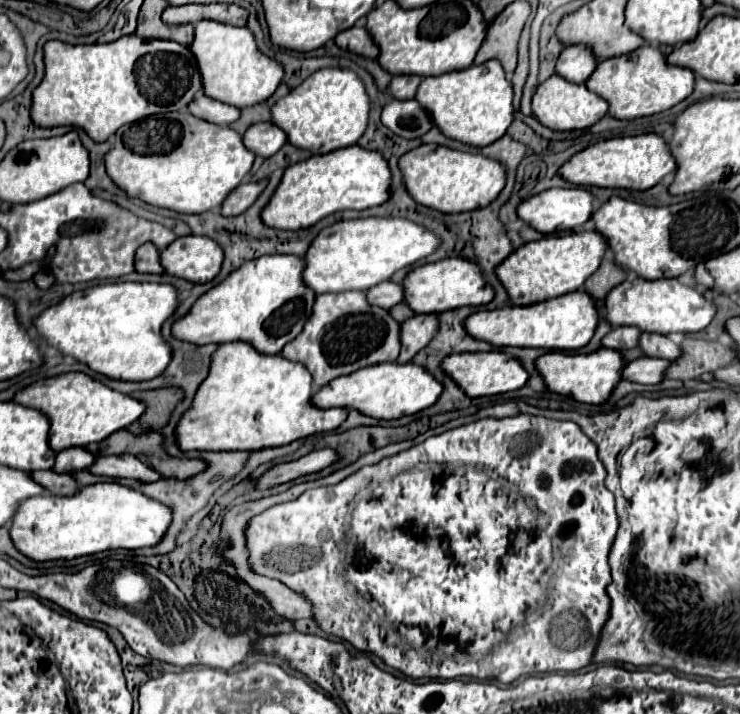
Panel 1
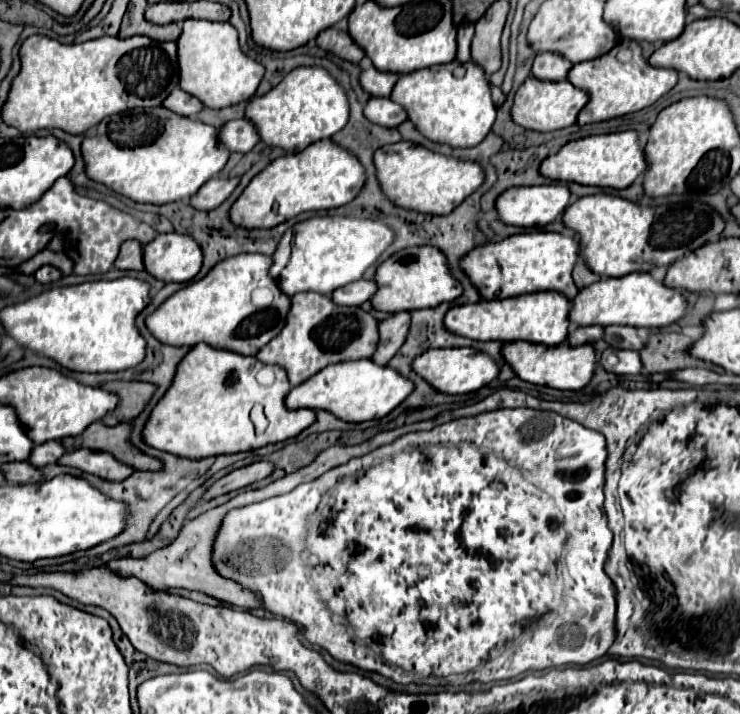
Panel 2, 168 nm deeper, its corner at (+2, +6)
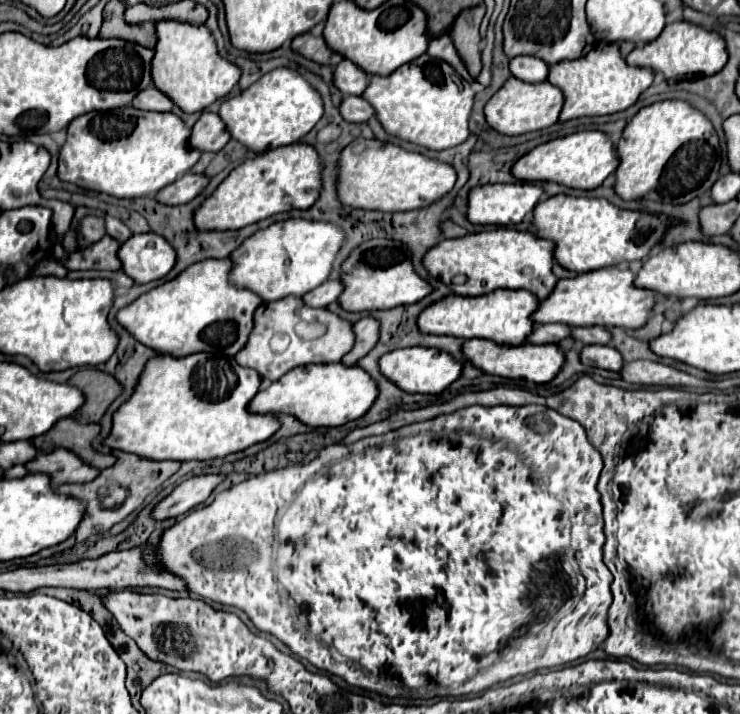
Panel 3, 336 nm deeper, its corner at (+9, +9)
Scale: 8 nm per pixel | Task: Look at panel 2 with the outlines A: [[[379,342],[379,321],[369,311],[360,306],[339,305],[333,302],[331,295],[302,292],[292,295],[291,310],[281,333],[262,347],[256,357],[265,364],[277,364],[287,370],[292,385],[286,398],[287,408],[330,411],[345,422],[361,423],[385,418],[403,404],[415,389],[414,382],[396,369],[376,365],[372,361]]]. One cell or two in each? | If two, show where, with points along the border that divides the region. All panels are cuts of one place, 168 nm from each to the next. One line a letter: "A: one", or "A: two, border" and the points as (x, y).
A: two, border (371, 359), (358, 358), (356, 360), (329, 364), (303, 382), (292, 387)

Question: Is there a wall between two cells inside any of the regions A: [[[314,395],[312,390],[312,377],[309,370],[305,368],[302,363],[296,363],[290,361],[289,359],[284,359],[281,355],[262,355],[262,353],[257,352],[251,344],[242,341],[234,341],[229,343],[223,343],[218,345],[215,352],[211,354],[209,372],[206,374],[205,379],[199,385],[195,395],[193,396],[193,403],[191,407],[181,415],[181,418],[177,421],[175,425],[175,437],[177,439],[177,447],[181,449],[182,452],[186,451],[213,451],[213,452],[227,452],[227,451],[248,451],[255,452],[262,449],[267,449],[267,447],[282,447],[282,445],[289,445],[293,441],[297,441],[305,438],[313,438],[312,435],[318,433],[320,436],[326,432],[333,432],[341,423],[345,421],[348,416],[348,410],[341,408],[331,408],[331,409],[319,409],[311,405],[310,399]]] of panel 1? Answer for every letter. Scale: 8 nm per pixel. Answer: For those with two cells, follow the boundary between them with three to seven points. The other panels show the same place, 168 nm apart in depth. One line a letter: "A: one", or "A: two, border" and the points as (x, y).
A: one

